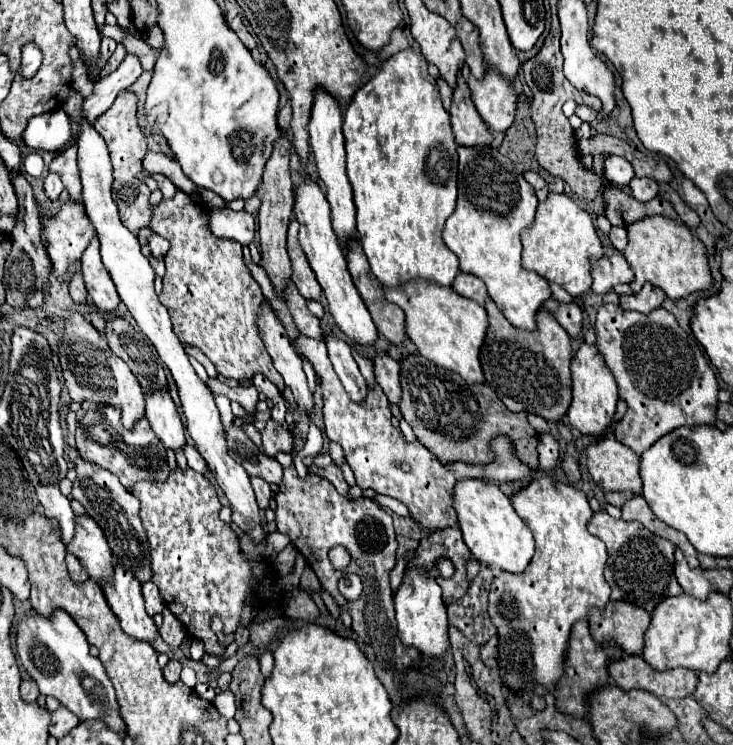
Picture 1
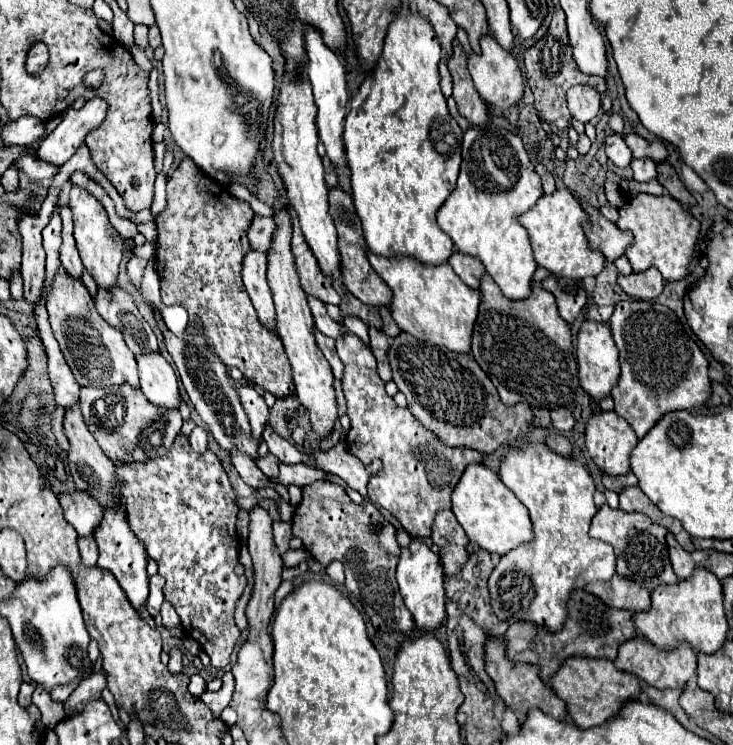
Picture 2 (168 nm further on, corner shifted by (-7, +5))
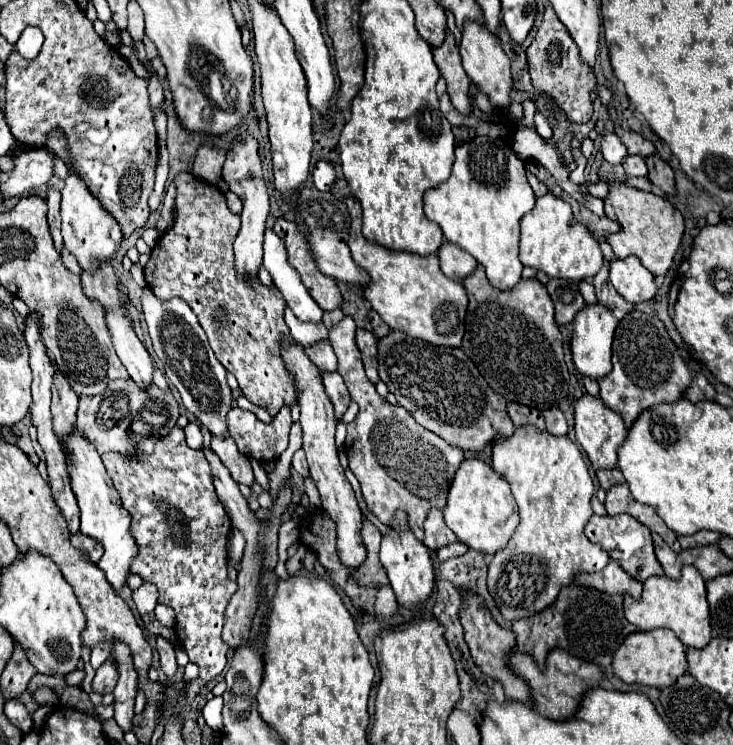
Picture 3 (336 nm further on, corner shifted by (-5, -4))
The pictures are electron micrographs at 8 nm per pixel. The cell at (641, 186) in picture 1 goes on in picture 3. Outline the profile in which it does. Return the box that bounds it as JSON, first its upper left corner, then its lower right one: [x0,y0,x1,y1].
[623,155,647,177]

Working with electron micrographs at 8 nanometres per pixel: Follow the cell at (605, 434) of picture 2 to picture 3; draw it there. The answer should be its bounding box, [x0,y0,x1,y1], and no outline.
[575,393,627,471]

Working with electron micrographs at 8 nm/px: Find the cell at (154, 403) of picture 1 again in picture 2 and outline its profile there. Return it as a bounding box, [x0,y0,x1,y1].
[135,352,179,408]

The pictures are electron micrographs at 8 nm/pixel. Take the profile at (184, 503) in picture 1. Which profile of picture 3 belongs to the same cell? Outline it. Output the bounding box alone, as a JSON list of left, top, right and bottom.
[103,427,237,681]

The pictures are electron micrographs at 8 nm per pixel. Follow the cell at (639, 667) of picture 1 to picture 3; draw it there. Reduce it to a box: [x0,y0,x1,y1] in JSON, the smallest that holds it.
[613,629,687,689]

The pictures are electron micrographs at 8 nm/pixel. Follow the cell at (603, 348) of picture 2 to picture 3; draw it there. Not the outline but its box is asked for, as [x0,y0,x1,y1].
[571,303,617,381]

